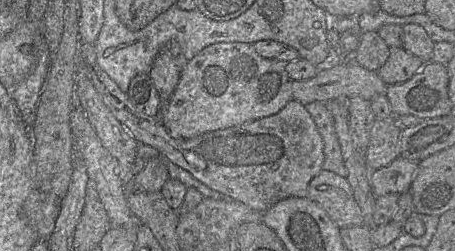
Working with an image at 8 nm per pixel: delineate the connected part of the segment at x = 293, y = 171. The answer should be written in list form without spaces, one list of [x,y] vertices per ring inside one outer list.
[[[81,44],[79,60],[86,66],[86,75],[100,94],[104,104],[114,117],[138,142],[159,151],[167,162],[188,171],[194,179],[211,190],[240,201],[259,212],[265,212],[278,201],[288,197],[306,197],[310,181],[323,170],[324,141],[306,105],[291,99],[278,113],[241,125],[206,132],[191,139],[175,139],[159,119],[139,114],[127,94],[100,68],[96,58],[95,44]]]

